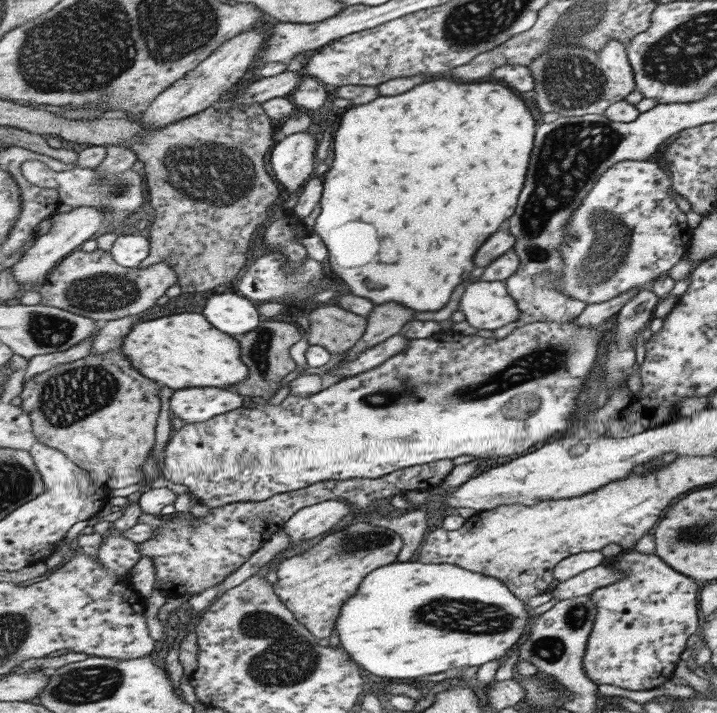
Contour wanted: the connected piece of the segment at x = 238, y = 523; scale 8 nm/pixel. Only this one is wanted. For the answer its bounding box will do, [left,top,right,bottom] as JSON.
[138,459,454,599]

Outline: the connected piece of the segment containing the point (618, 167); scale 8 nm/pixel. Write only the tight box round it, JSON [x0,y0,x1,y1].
[560,159,692,305]

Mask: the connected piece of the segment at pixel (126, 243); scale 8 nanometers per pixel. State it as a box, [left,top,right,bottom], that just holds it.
[111,234,150,270]

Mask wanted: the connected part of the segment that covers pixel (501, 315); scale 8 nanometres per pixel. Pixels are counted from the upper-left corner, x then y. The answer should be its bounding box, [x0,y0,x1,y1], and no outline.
[461,281,520,330]

